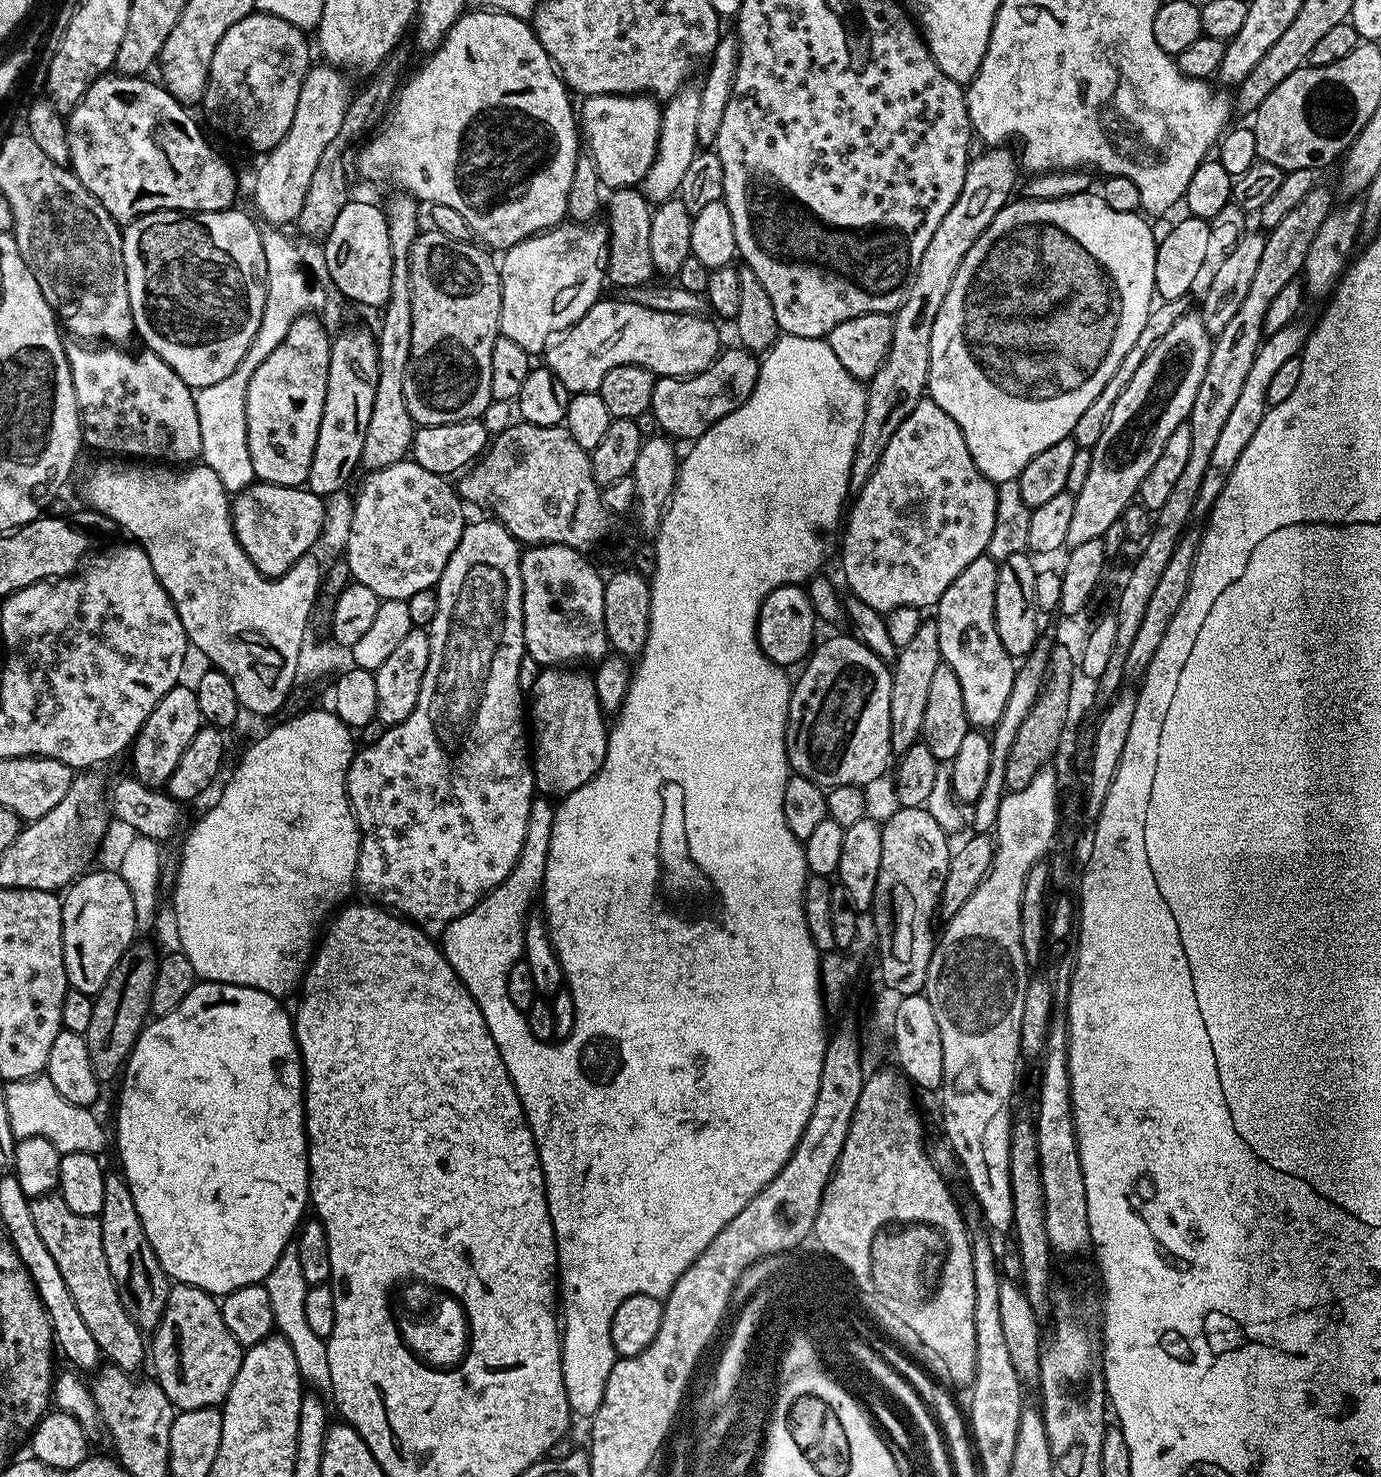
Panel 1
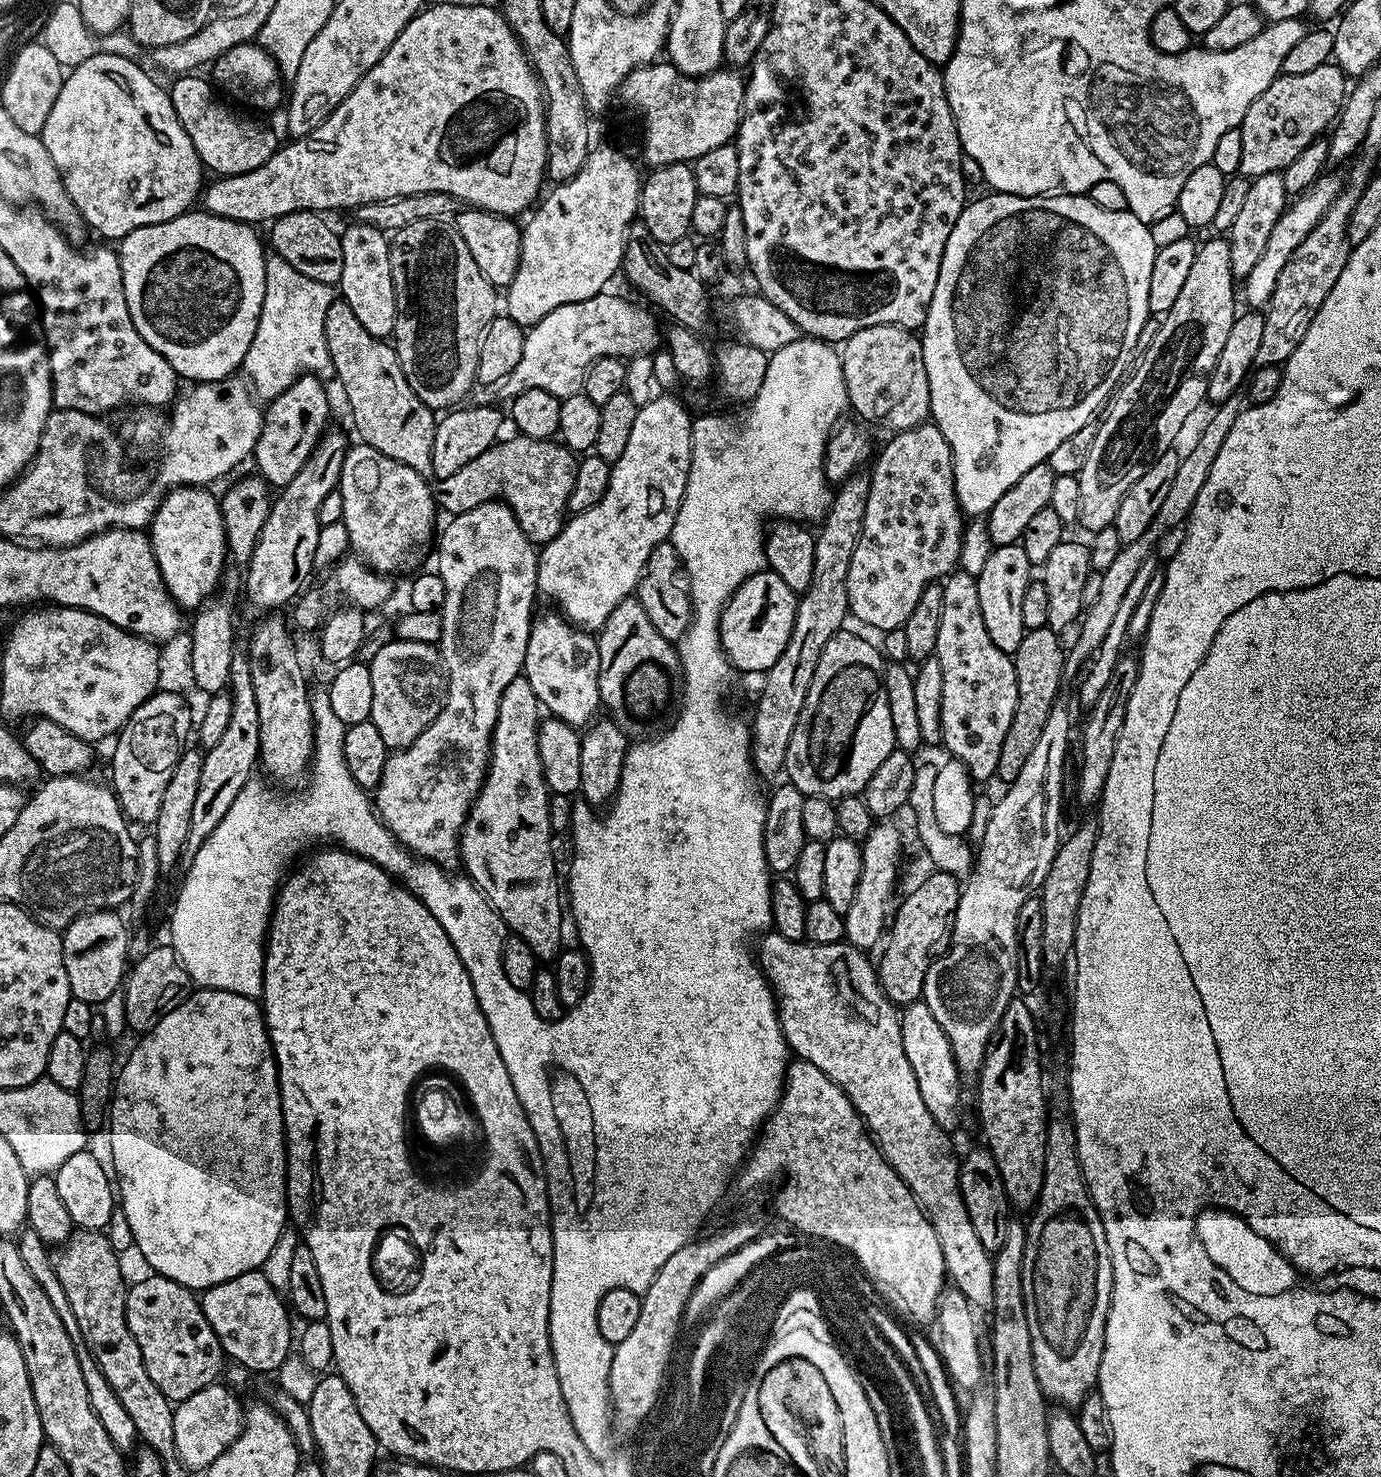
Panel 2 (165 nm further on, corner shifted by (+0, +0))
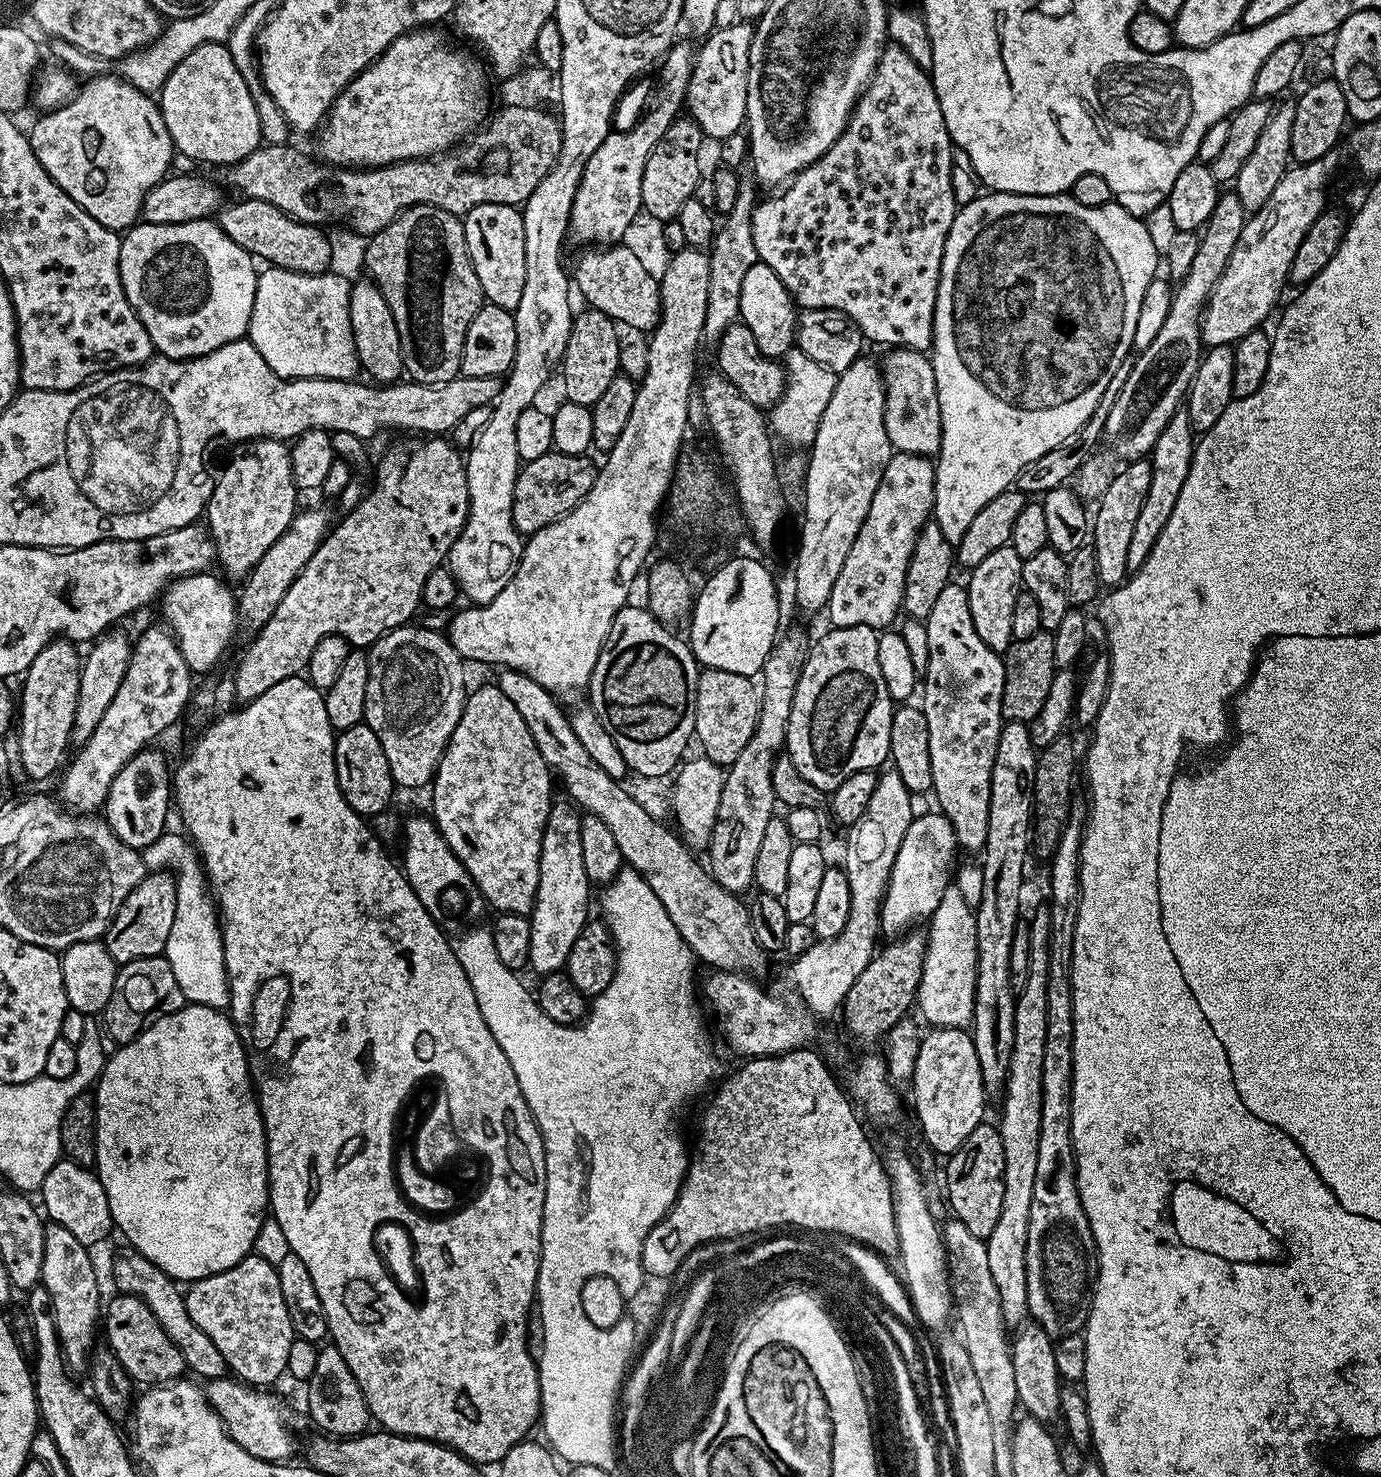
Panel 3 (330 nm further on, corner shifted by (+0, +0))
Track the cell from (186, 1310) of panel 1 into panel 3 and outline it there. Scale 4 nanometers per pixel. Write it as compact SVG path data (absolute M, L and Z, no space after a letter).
M116 1294L109 1304L107 1301L102 1312L102 1332L103 1335L104 1332L108 1335L107 1347L112 1349L120 1365L128 1371L137 1385L159 1386L185 1375L184 1359L178 1346L170 1342L166 1330L162 1330L150 1306L146 1306L146 1302L142 1302L137 1296Z

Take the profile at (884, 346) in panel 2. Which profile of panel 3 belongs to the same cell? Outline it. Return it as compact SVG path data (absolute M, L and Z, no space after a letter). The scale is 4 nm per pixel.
M896 346L889 352L892 353L882 360L886 394L886 434L897 452L935 457L942 442L942 414L938 406L932 361L925 353L915 352L913 348Z

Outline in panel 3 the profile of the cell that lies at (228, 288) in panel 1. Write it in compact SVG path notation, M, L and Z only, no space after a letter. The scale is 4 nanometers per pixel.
M211 219L191 220L181 224L145 224L137 223L123 233L120 241L120 277L126 298L132 309L138 314L142 326L146 326L146 334L150 334L152 347L161 356L168 356L171 360L193 360L199 356L210 354L222 346L235 340L243 340L248 334L250 314L254 310L254 294L256 293L256 277L258 275L257 261L254 257L238 246L237 242L228 238L220 225Z

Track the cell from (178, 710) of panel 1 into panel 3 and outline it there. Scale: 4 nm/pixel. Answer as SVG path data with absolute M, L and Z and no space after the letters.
M147 748L137 754L118 772L114 782L111 783L110 793L107 795L107 802L104 804L104 819L110 826L113 837L121 844L130 846L132 849L141 852L150 846L157 838L166 832L166 820L172 806L172 791L170 766L168 768L163 754Z

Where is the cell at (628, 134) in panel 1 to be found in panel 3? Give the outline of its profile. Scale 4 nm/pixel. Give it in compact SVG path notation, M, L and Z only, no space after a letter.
M737 22L729 28L716 28L695 53L686 99L686 112L696 121L705 137L723 142L727 136L745 127L748 111L748 62L754 28L751 23Z

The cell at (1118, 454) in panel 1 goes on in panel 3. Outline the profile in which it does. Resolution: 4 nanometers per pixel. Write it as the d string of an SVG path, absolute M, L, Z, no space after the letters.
M1224 191L1217 195L1214 210L1210 214L1207 224L1199 233L1200 241L1196 244L1196 253L1193 254L1192 261L1188 264L1188 273L1185 274L1184 281L1181 282L1180 288L1178 284L1173 291L1170 314L1166 314L1166 322L1162 326L1162 331L1156 335L1154 342L1150 342L1150 346L1146 346L1144 352L1135 357L1136 361L1134 361L1135 359L1131 361L1132 369L1130 369L1130 364L1127 369L1128 377L1125 378L1124 385L1121 386L1120 393L1116 396L1116 401L1114 399L1111 401L1103 439L1106 444L1108 440L1113 454L1120 459L1120 462L1142 460L1151 453L1154 442L1158 442L1158 434L1162 434L1162 430L1166 430L1166 422L1170 422L1172 415L1185 403L1188 387L1191 386L1194 374L1200 365L1202 355L1200 322L1204 308L1208 305L1208 295L1214 290L1218 278L1222 278L1222 270L1226 270L1226 266L1230 262L1230 254L1234 254L1234 246L1238 246L1238 238L1250 215L1242 206L1242 198L1238 198L1236 191Z

